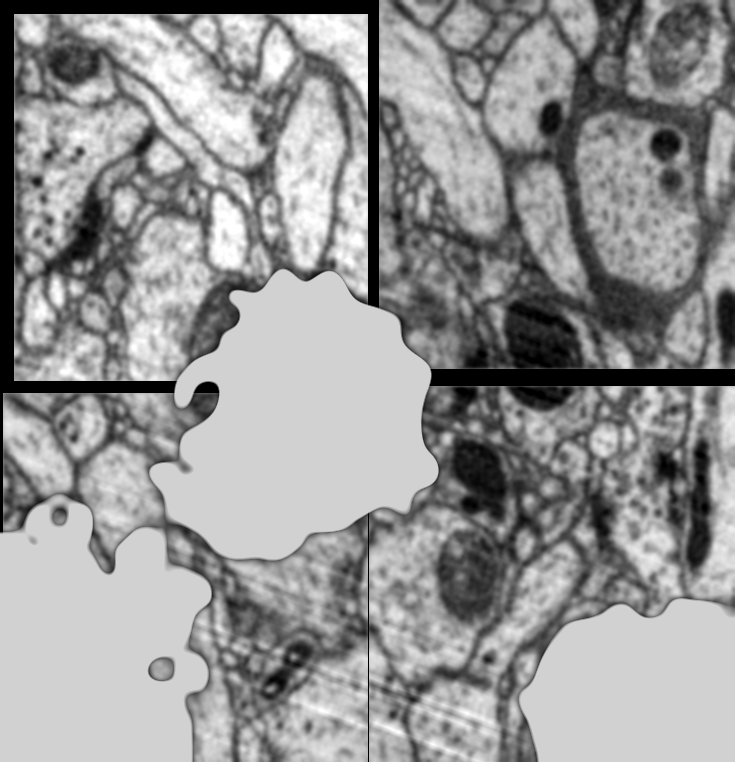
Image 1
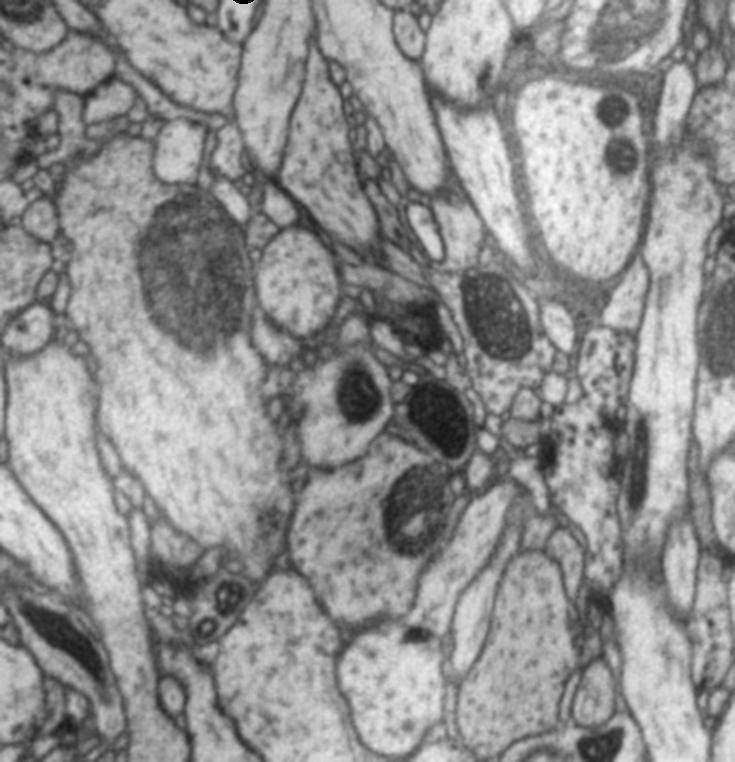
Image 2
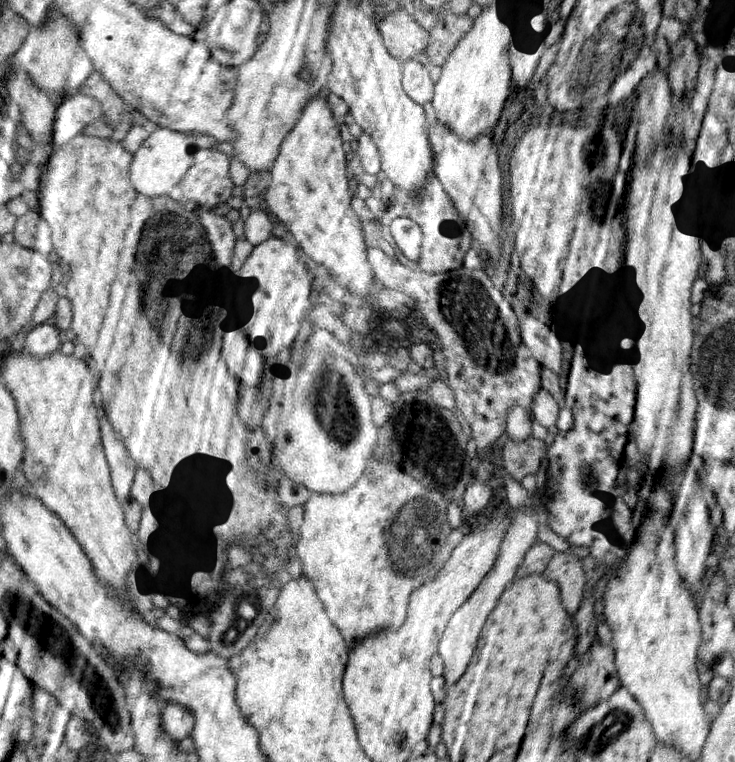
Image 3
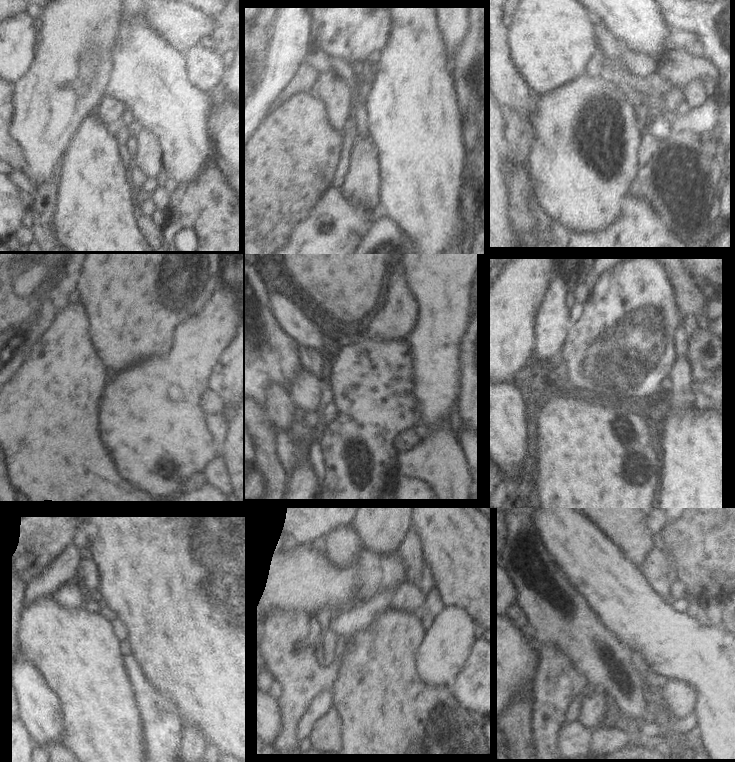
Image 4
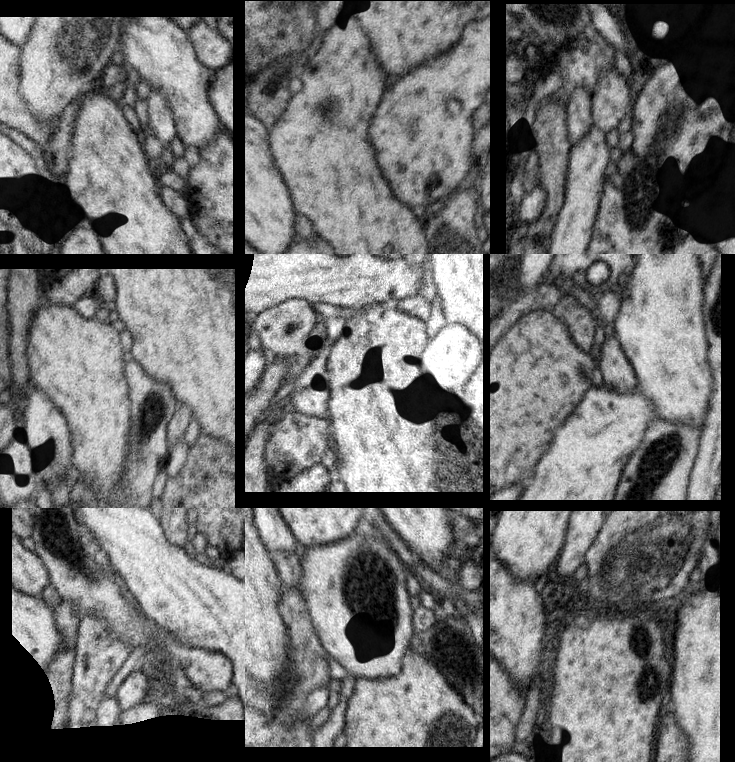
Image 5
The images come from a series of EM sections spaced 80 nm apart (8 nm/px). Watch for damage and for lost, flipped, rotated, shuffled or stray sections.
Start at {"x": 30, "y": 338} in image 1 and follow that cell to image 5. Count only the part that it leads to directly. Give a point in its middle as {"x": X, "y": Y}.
{"x": 251, "y": 370}

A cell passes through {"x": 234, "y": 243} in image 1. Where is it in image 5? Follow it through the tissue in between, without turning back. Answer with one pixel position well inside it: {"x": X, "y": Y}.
{"x": 449, "y": 362}

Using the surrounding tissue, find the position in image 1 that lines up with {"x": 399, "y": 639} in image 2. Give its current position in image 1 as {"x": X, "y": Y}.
{"x": 456, "y": 686}

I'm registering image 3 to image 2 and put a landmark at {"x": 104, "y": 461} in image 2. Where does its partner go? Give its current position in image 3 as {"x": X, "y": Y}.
{"x": 116, "y": 470}

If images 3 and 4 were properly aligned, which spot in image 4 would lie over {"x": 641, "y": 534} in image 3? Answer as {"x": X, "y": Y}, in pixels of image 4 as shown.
{"x": 404, "y": 33}

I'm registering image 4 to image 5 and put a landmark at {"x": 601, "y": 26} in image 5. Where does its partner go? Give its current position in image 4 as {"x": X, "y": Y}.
{"x": 274, "y": 310}

